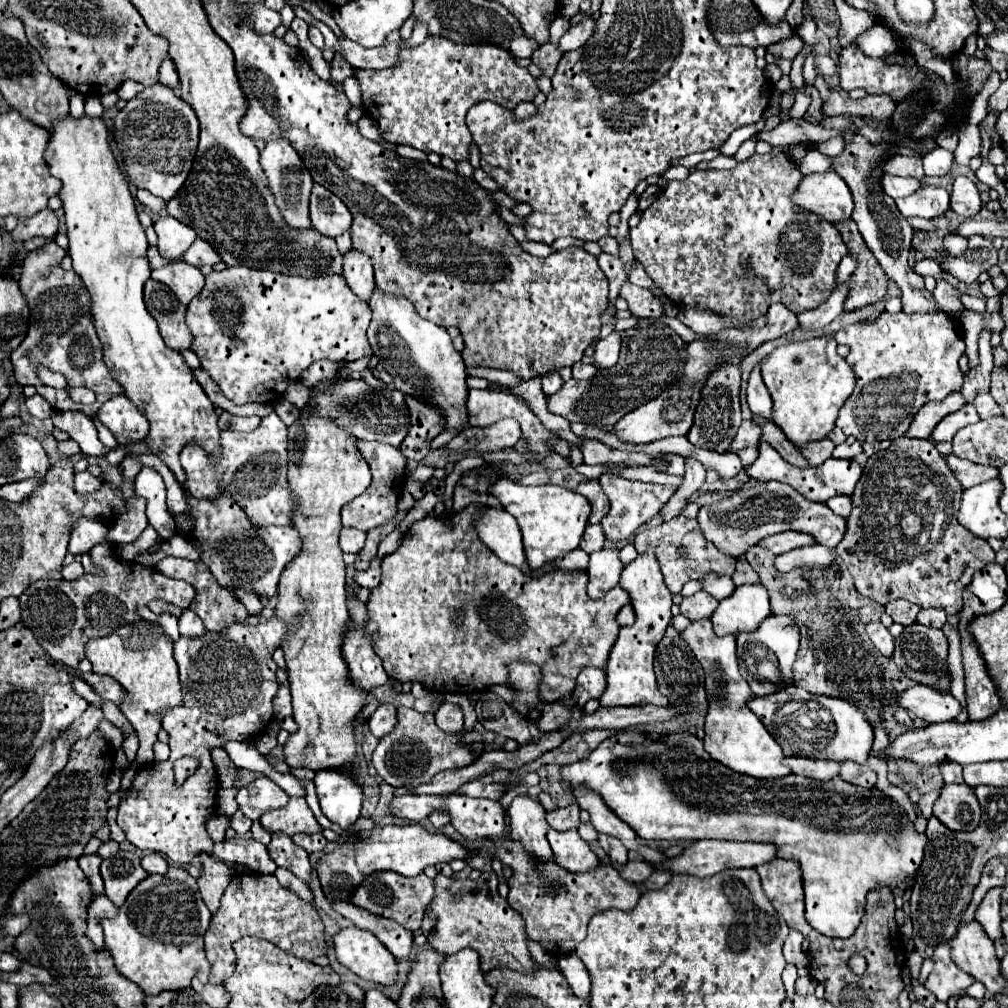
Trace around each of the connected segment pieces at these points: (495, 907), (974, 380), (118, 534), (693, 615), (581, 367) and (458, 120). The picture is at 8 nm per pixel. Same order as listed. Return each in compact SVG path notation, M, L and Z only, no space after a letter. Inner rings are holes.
M483 872L477 880L453 880L445 876L435 878L435 898L431 902L433 910L423 918L423 934L429 946L443 952L455 954L463 948L473 948L481 956L481 970L491 972L495 968L509 968L515 972L531 972L533 956L527 948L525 922L507 900L497 892L497 876L493 872ZM455 894L463 894L459 902L453 900Z
M983 328L979 334L979 366L969 370L965 376L965 384L961 388L961 394L967 404L975 400L977 394L989 392L991 382L991 370L993 370L993 354L991 354L991 330Z
M133 494L131 504L127 504L127 512L121 514L121 518L109 528L109 542L111 544L129 544L139 538L139 534L147 528L147 516L145 516L145 500Z
M699 590L699 592L695 592L693 596L683 598L679 610L681 610L683 616L687 616L691 622L695 622L695 620L711 618L713 612L717 610L717 604L719 604L719 602L717 602L711 594L707 594L705 590Z
M583 360L577 362L571 370L573 370L573 378L577 378L577 380L587 380L587 378L591 378L597 372L597 368L593 364L587 364Z
M427 36L423 44L411 48L399 48L399 60L389 70L357 70L355 78L363 92L363 106L367 114L377 122L379 134L385 142L407 144L423 152L435 152L447 156L455 162L469 160L469 150L473 144L471 132L465 124L467 110L477 102L497 102L503 108L513 110L519 102L531 102L539 92L537 80L527 68L517 66L515 58L495 44L457 44L449 38Z

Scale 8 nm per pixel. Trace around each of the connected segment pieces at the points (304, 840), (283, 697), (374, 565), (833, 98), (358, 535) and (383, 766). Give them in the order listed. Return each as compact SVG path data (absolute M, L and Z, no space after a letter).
M297 834L291 838L297 846L301 846L307 854L313 854L313 852L319 852L325 848L327 840L323 834L313 834L313 836L307 836L307 834Z
M280 686L273 699L273 710L276 718L293 715L291 692L288 686Z
M373 558L367 570L359 571L355 577L356 582L372 590L379 585L381 579L381 558Z
M829 90L829 102L823 102L823 114L825 116L837 116L837 114L845 114L845 112L847 112L845 98L839 92Z
M343 528L339 544L341 544L343 552L355 552L357 554L365 546L365 532L355 530L355 528Z
M397 708L397 724L391 734L383 736L373 752L373 766L379 776L393 788L415 788L429 782L443 770L457 770L475 762L471 746L459 746L463 734L447 734L437 724L433 714L419 714L413 708Z

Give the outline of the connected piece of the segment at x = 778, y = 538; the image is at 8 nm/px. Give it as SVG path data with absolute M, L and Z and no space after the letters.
M781 532L781 534L773 534L769 538L763 538L759 542L761 548L773 552L773 554L783 554L789 552L793 548L801 548L801 546L811 546L815 544L811 534L805 532Z

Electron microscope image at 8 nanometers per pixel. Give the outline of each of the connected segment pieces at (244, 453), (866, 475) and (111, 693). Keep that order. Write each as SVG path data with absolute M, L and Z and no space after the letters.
M273 412L261 420L261 426L253 432L221 432L221 456L213 466L205 450L197 446L185 446L181 452L181 464L187 472L185 488L195 498L215 498L217 492L229 490L235 502L247 512L249 520L257 526L289 526L295 502L287 488L287 426Z
M903 436L895 438L887 450L873 454L867 460L861 480L851 496L853 512L847 518L847 534L835 548L849 568L859 594L875 600L881 606L903 598L917 602L921 608L937 606L949 616L957 614L963 608L961 592L971 582L975 570L995 562L995 552L991 546L957 522L961 494L963 486L931 440Z
M69 670L69 674L71 674L71 676L81 676L81 678L85 678L85 680L93 686L93 690L95 690L97 694L101 694L105 700L111 700L111 702L115 702L115 704L121 704L121 700L125 698L123 692L121 692L121 686L119 686L113 678L105 678L105 676L99 676L99 674L95 674L95 672L83 674L83 672L79 672L79 670Z

